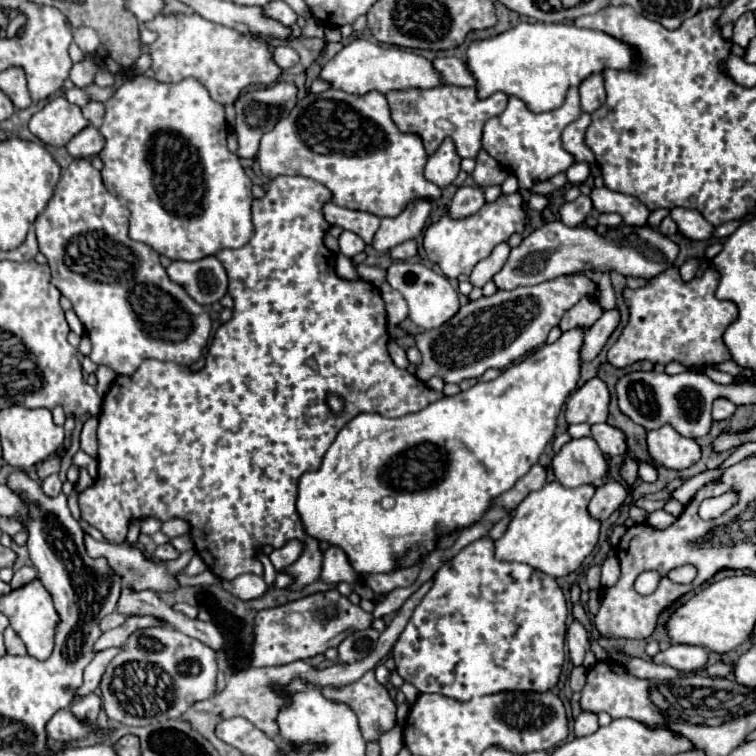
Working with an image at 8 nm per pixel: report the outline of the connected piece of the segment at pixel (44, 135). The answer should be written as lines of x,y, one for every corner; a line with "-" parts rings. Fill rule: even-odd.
63,96
49,100
29,122
29,130
49,146
65,146
85,126
89,126
89,120
81,114
81,108
69,104

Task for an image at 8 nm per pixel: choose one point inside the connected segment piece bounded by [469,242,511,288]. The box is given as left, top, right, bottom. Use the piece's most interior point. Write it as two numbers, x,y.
486,269

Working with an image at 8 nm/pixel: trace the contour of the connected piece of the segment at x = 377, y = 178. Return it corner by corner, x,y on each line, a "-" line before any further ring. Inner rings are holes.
327,90
321,94
309,94
297,102
287,118
261,138
257,162
261,172
269,178
281,174
299,174
313,178
333,192
333,202
343,208
371,212
379,218
397,216
409,202
417,198
439,198
441,188
423,176
427,152
419,134
401,132
391,118
391,108
381,92
369,92
367,96
349,94
343,90

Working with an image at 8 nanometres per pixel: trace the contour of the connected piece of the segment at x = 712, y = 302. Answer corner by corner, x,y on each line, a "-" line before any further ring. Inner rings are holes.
673,266
655,276
655,280
645,288
627,288
625,298
629,302
629,322
607,352
607,360
617,368
625,368
637,360
651,360
653,364
669,364
677,360
687,366
713,366
729,360
721,336
737,318
737,306
715,298
717,280
719,274
709,268
703,278
683,282
679,270

